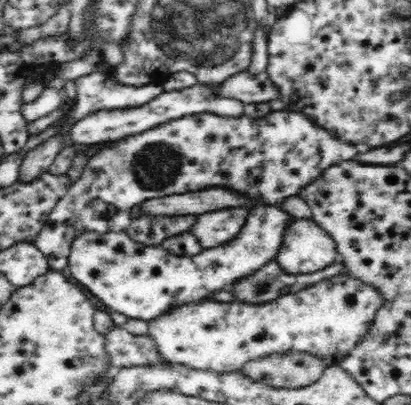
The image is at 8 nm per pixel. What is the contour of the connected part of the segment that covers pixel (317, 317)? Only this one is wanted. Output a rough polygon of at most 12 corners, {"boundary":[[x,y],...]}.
{"boundary":[[342,274],[264,304],[148,321],[164,361],[229,373],[288,351],[335,364],[380,291]]}

